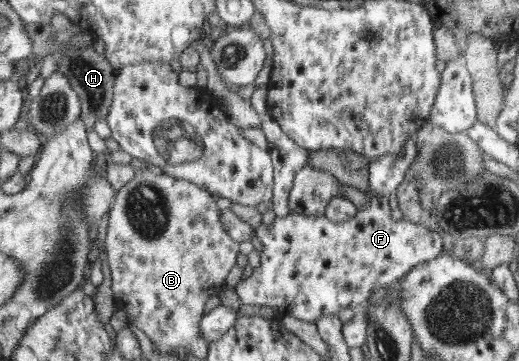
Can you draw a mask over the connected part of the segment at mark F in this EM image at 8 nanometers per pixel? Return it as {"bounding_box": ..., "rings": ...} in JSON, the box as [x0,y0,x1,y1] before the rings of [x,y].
{"bounding_box":[235,154,445,324],"rings":[[[386,154],[385,156],[380,156],[377,160],[371,162],[369,175],[371,192],[365,193],[369,197],[369,203],[367,203],[366,207],[363,207],[356,214],[356,216],[349,221],[337,223],[336,221],[328,220],[326,216],[297,214],[293,210],[293,212],[289,213],[287,216],[276,217],[274,222],[268,226],[261,223],[256,228],[258,240],[263,246],[262,252],[260,253],[260,265],[253,271],[249,278],[240,281],[235,286],[235,291],[240,298],[240,302],[242,304],[253,304],[253,306],[270,306],[275,309],[275,312],[281,312],[281,314],[293,316],[299,320],[316,324],[316,322],[323,318],[324,315],[341,314],[341,312],[343,312],[343,310],[347,310],[347,308],[356,311],[360,305],[367,304],[368,300],[370,300],[370,298],[376,293],[377,288],[390,286],[390,284],[398,282],[398,280],[402,279],[418,264],[436,259],[441,253],[445,252],[445,250],[443,250],[441,230],[438,229],[438,227],[431,228],[431,230],[429,230],[425,224],[415,224],[405,219],[393,220],[393,218],[391,218],[391,204],[389,204],[389,202],[391,202],[391,196],[393,196],[393,194],[397,194],[398,188],[401,186],[401,183],[404,182],[407,171],[411,168],[411,165],[416,160],[416,157],[417,156],[411,156],[411,154],[405,154],[405,156]]]}

